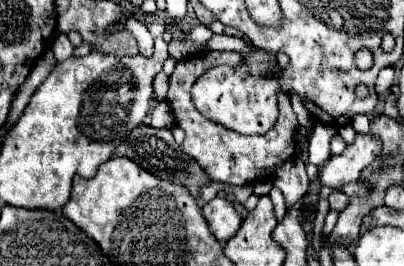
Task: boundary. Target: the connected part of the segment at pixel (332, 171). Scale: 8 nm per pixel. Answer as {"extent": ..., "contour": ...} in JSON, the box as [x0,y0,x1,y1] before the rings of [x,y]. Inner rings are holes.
{"extent":[320,132,382,188],"contour":[[[368,132],[368,134],[356,134],[356,140],[346,146],[346,150],[340,156],[332,156],[320,170],[320,182],[324,186],[340,188],[348,182],[354,182],[360,178],[362,170],[372,164],[374,158],[382,154],[382,140]]]}

